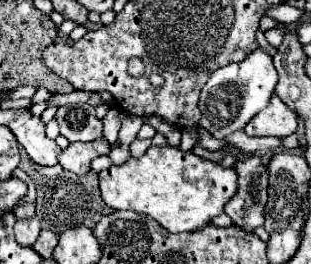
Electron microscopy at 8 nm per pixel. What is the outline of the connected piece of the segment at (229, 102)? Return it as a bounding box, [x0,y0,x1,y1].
[200,48,278,138]

